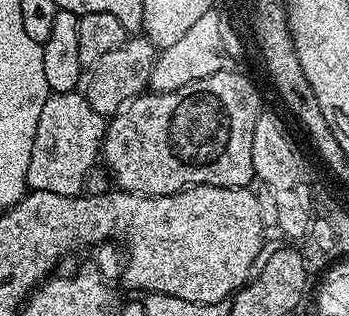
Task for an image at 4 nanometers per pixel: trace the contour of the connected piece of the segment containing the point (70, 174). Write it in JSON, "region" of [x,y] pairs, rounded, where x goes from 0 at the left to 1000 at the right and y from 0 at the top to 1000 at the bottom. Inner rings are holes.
{"region":[[[229,288],[140,301],[123,323],[123,361],[112,361],[112,399],[100,399],[89,513],[77,513],[83,595],[100,608],[223,617],[241,598],[244,560],[269,541],[266,516],[281,516],[304,402],[304,370],[287,367]]]}

